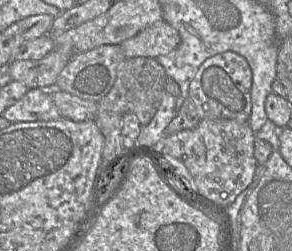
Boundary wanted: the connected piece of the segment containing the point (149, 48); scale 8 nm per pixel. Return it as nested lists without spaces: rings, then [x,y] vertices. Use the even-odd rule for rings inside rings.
[[[162,20],[123,41],[120,48],[125,58],[156,58],[173,52],[180,42],[179,32]]]

